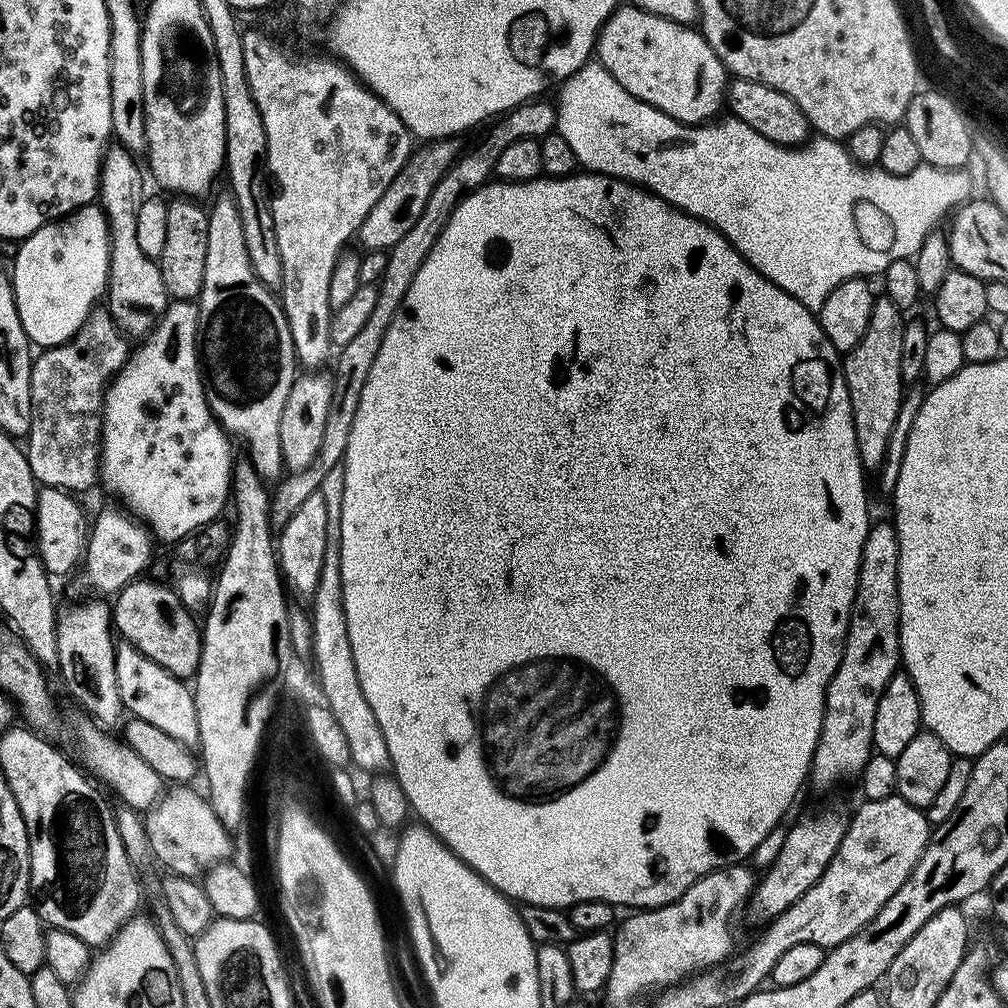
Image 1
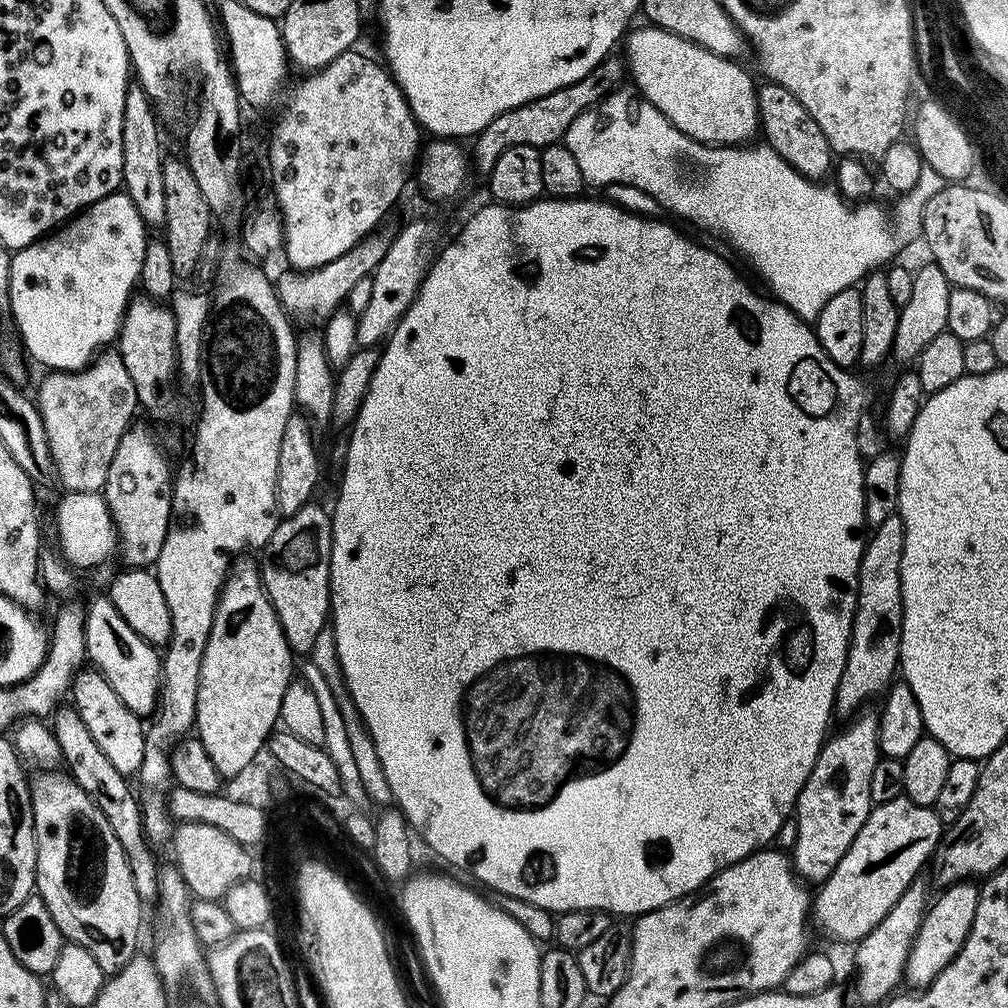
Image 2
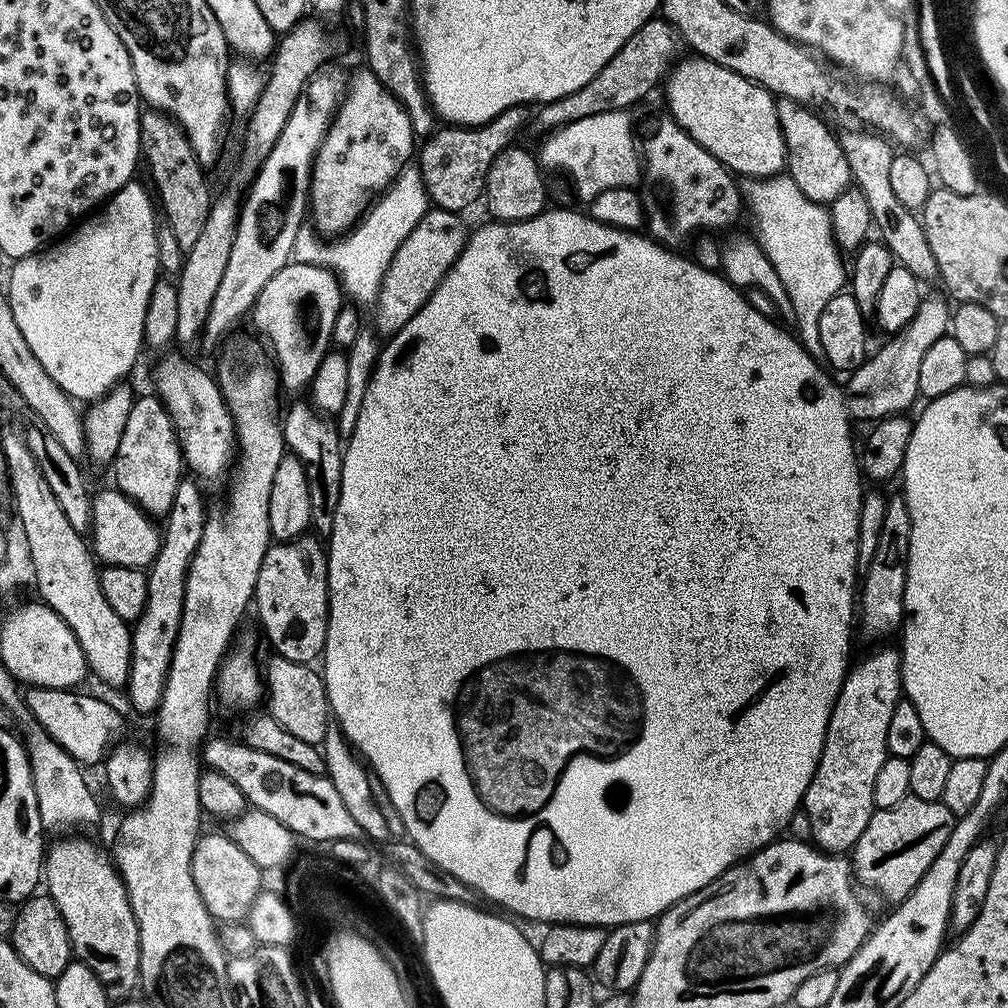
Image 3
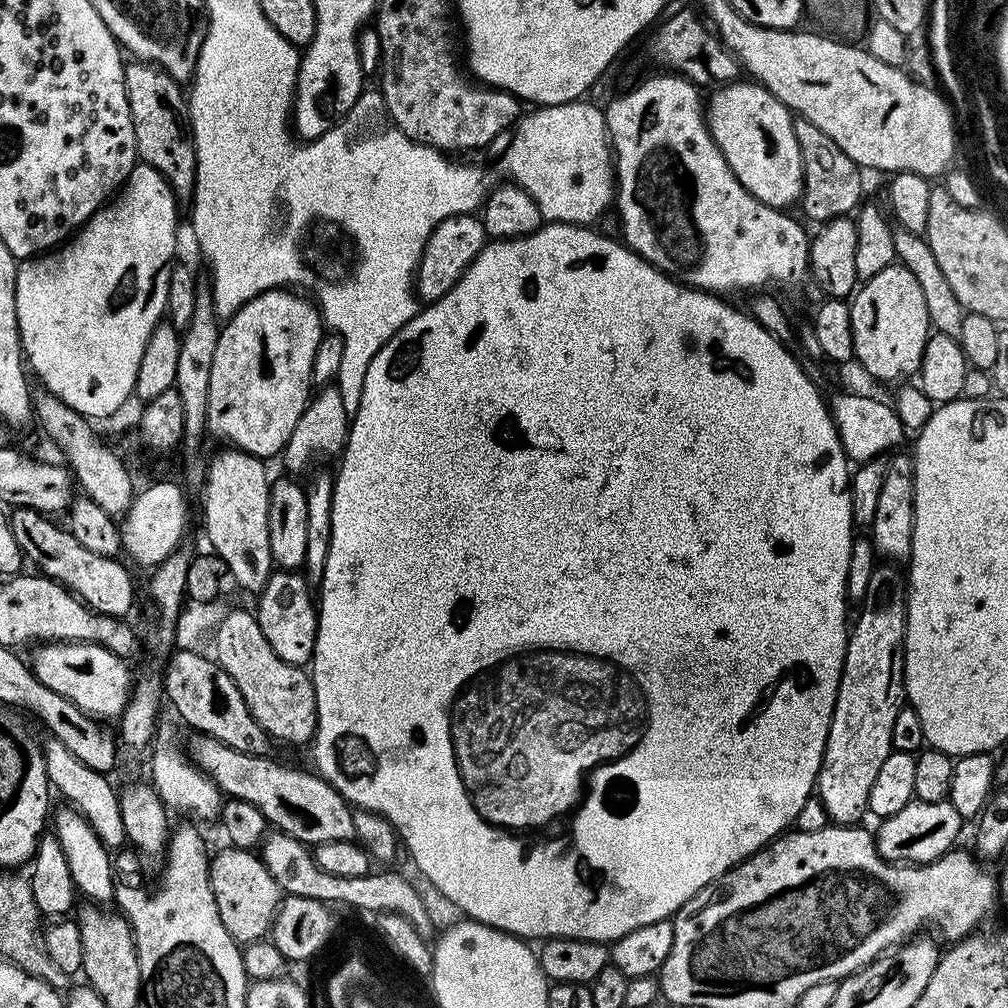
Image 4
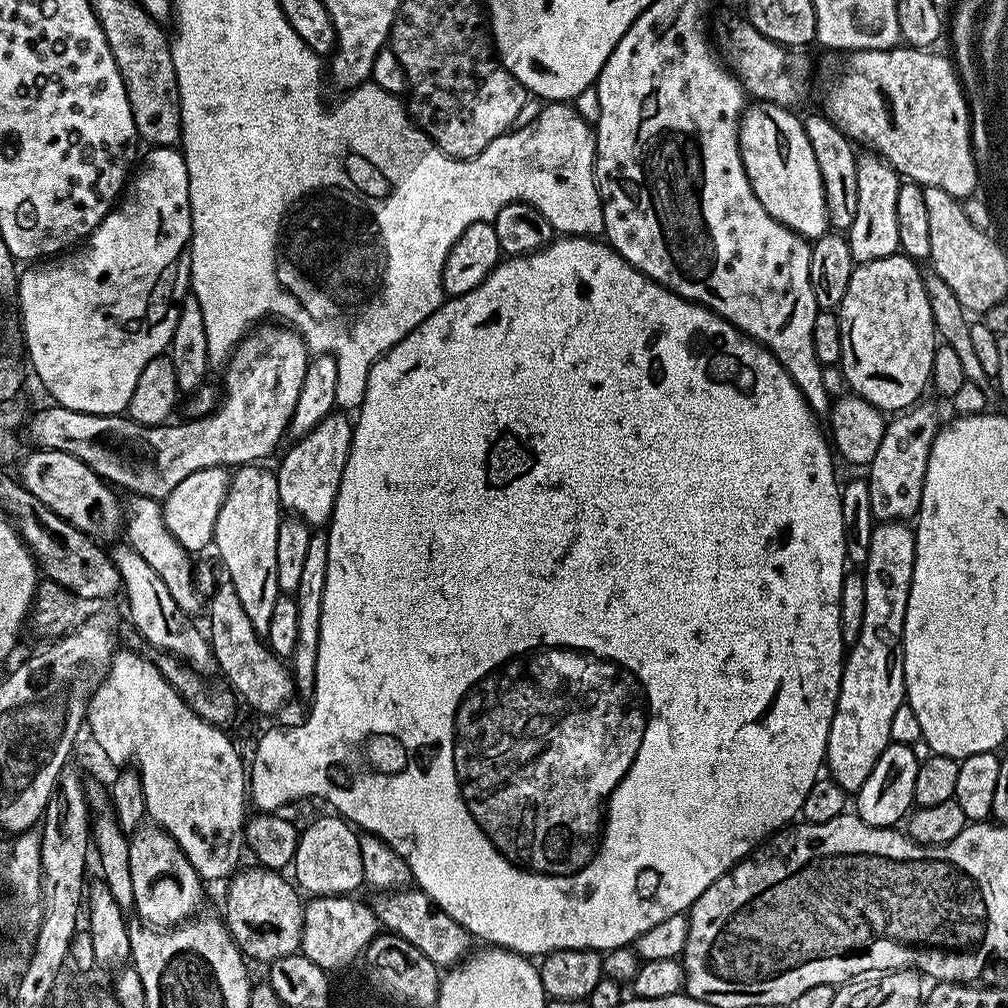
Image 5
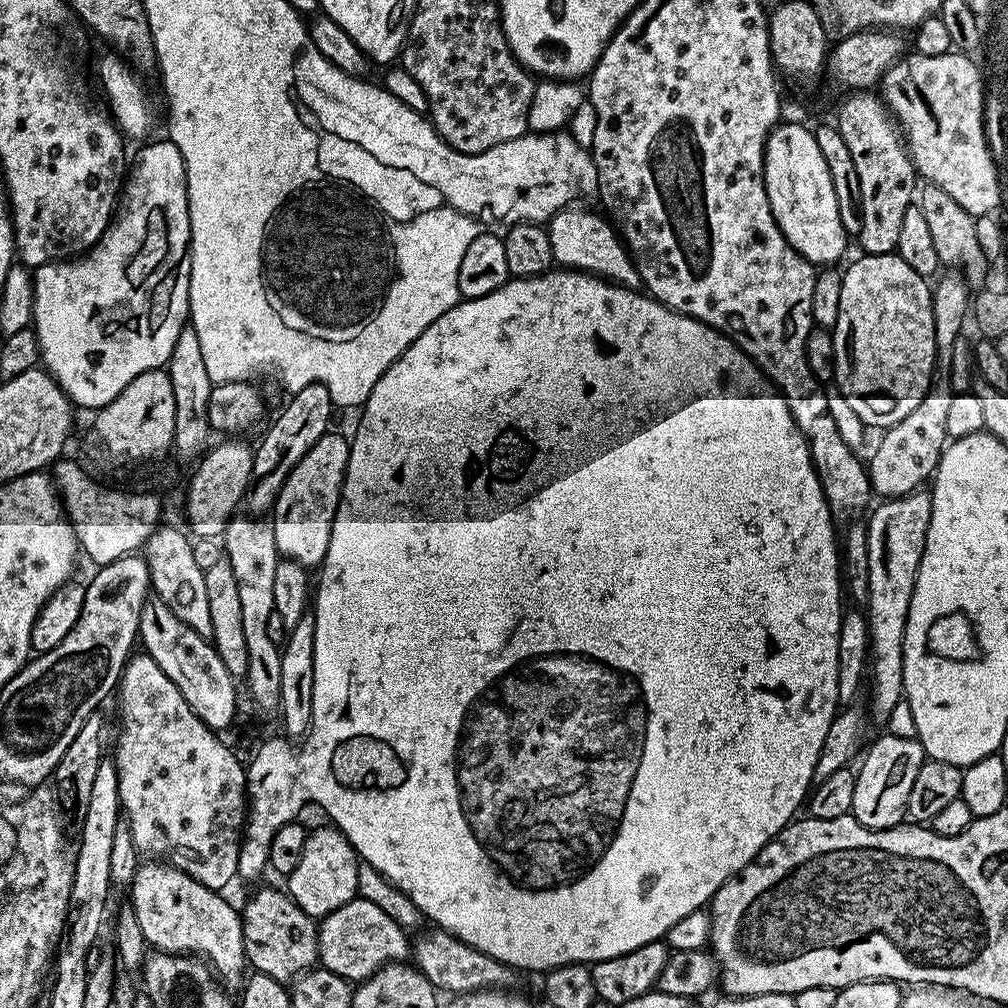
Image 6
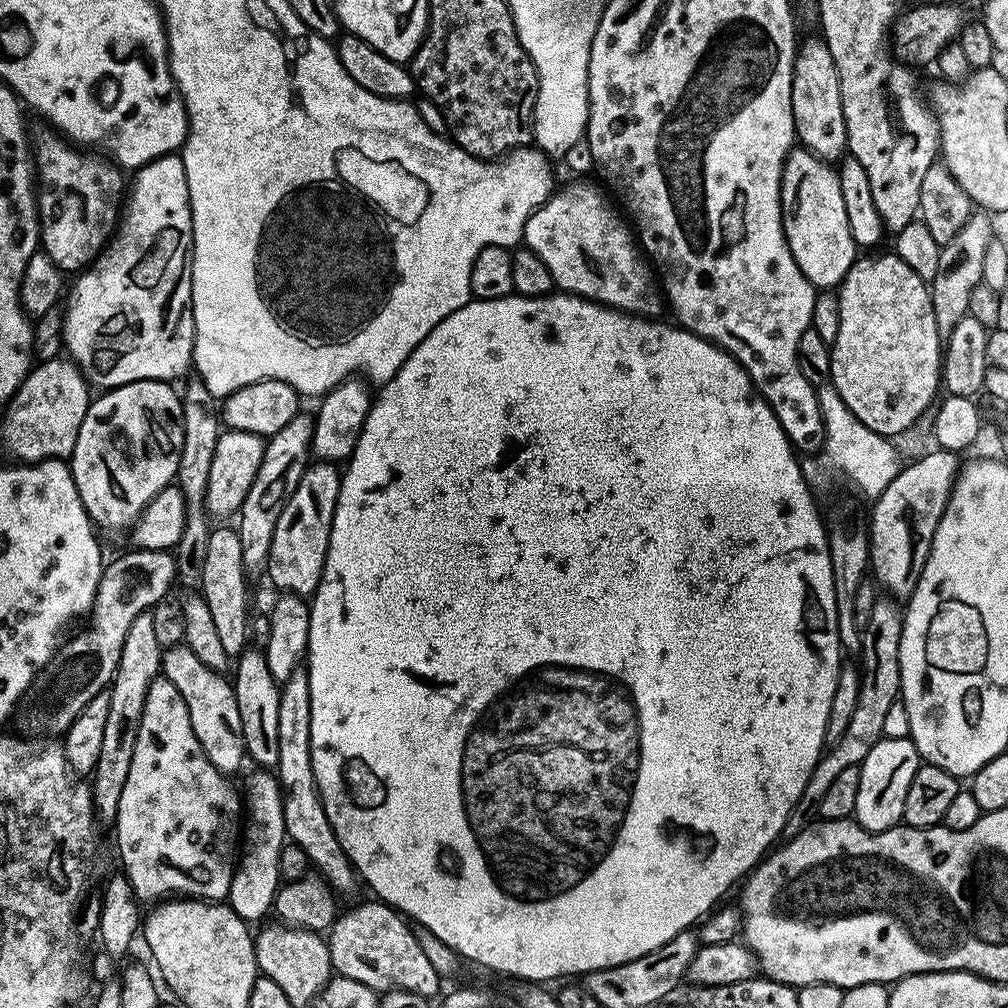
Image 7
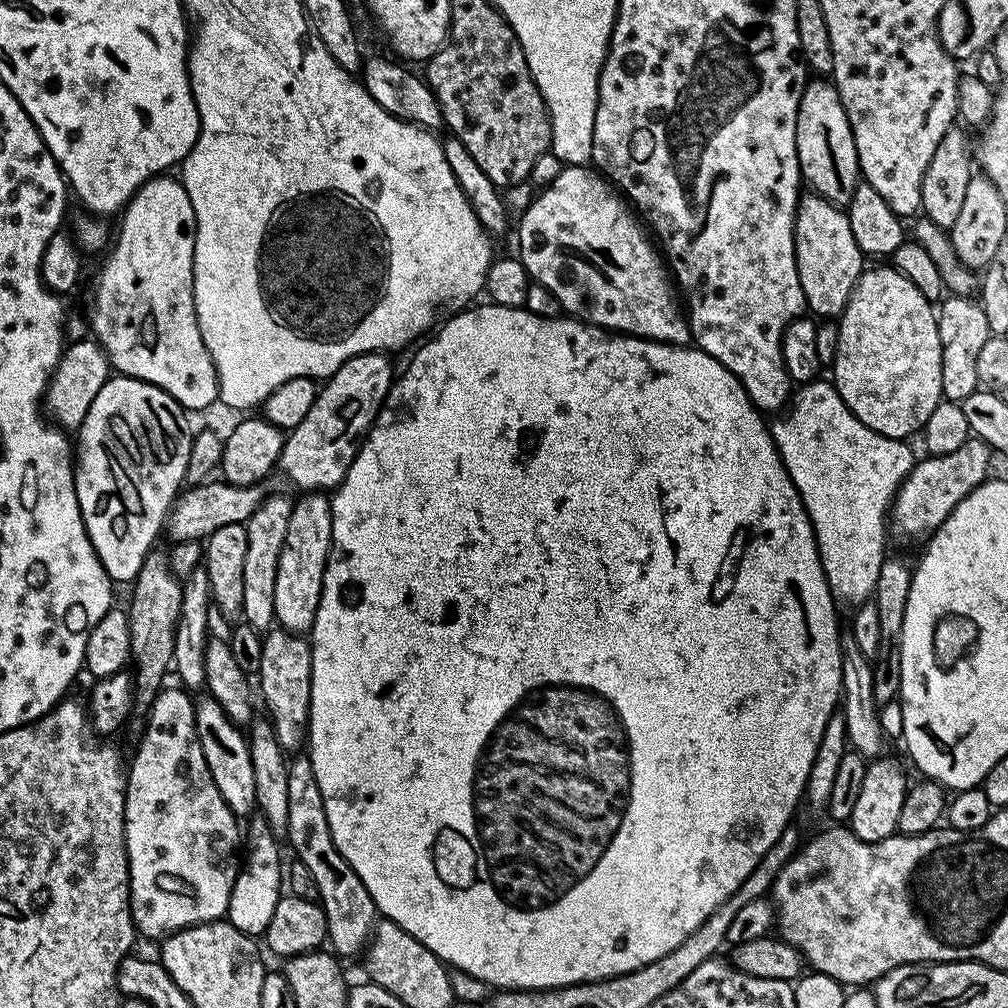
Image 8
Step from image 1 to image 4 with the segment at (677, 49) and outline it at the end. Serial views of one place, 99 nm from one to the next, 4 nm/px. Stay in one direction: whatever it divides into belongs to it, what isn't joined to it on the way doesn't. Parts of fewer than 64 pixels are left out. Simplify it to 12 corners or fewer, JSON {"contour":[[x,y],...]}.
{"contour":[[758,83],[706,100],[730,170],[763,204],[801,199],[793,113]]}

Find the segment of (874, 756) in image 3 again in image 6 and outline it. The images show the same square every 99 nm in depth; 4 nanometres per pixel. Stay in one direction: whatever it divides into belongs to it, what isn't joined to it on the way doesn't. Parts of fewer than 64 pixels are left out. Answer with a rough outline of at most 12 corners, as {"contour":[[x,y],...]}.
{"contour":[[932,493],[866,520],[870,716],[904,696],[904,631]]}

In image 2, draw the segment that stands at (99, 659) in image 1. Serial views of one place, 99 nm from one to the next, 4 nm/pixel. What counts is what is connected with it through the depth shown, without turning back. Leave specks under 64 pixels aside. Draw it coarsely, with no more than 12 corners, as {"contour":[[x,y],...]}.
{"contour":[[95,670],[77,672],[71,707],[102,754],[129,778],[146,724]]}

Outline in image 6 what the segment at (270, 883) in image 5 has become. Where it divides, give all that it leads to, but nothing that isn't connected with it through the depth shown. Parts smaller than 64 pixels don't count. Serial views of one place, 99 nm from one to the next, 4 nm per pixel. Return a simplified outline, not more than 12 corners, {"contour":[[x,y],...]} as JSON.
{"contour":[[287,891],[242,904],[244,955],[291,982],[320,955],[313,917]]}

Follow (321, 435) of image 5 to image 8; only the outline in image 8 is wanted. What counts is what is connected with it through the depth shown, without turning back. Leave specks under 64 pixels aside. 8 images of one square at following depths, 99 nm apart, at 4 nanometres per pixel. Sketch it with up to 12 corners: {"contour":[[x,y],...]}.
{"contour":[[324,492],[292,506],[274,578],[274,617],[311,631],[332,549]]}

